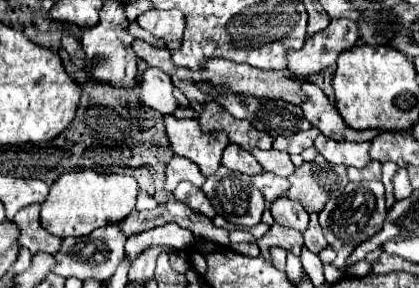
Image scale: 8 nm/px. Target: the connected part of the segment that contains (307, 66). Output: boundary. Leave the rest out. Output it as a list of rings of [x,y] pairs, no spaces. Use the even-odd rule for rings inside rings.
[[[335,19],[327,29],[307,37],[303,49],[287,51],[287,71],[301,81],[309,75],[333,69],[337,57],[357,43],[357,25],[351,19]]]

